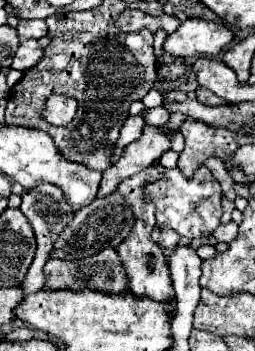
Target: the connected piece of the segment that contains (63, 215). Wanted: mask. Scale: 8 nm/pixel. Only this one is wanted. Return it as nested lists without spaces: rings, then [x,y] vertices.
[[[48,184],[38,186],[38,188],[32,190],[32,192],[24,192],[24,194],[22,194],[22,206],[20,206],[20,210],[22,210],[22,214],[28,218],[28,222],[32,224],[34,234],[36,234],[36,242],[38,242],[38,250],[36,250],[34,262],[32,262],[32,266],[30,266],[24,282],[22,282],[24,292],[30,294],[30,292],[40,292],[40,290],[46,286],[46,278],[44,278],[44,272],[42,272],[42,270],[44,270],[44,264],[46,264],[46,260],[48,260],[48,250],[52,250],[52,242],[56,242],[56,238],[62,234],[64,226],[66,226],[68,222],[72,222],[74,212],[72,212],[72,208],[68,206],[68,202],[64,200],[62,190],[60,190],[58,186],[48,186]]]

